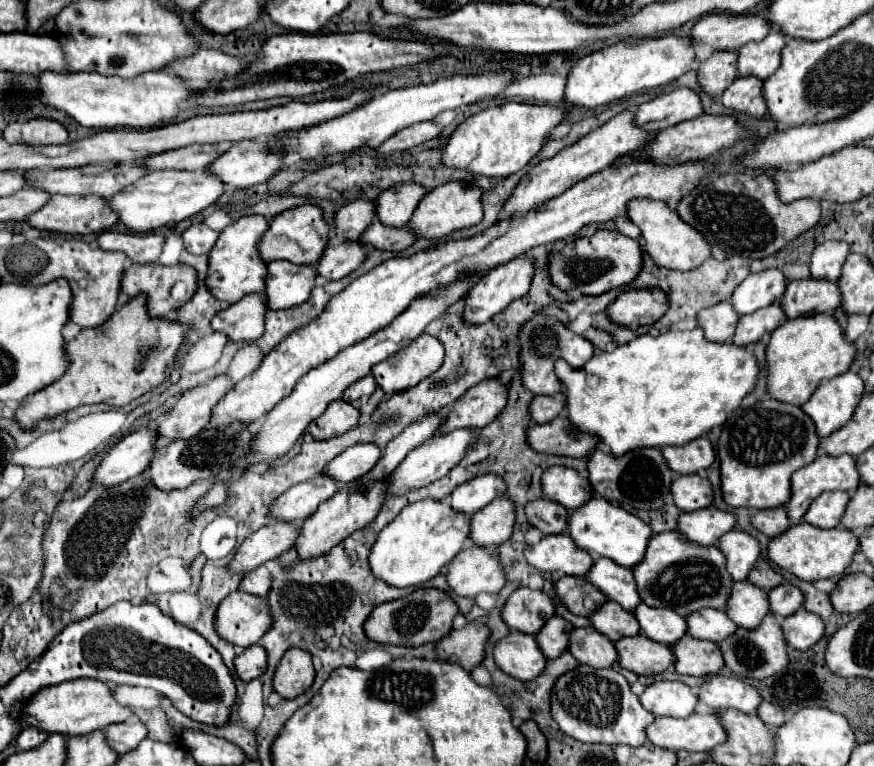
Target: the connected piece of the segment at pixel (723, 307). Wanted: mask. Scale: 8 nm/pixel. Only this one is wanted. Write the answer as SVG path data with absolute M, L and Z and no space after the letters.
M723 301L707 311L701 311L697 321L699 321L699 327L703 327L707 339L727 343L735 335L739 313L733 309L729 301Z

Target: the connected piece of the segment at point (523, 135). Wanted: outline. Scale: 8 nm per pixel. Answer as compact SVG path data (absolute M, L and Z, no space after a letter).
M505 103L487 107L465 119L443 149L441 163L451 169L467 169L485 177L507 177L527 167L527 163L545 145L549 131L563 119L563 109L553 105Z

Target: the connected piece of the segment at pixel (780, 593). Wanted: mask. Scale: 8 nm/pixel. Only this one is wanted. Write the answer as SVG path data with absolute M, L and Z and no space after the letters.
M781 583L779 587L769 591L769 603L771 603L771 611L775 615L787 617L803 607L805 595L799 587L795 587L791 583Z

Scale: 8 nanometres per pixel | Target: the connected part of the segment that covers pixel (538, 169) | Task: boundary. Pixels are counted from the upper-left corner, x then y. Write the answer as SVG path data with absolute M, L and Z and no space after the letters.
M623 111L619 115L615 115L611 121L607 121L603 127L591 131L589 135L581 137L575 145L565 147L563 151L559 151L555 157L551 159L543 159L539 161L529 173L525 173L521 177L521 181L517 183L517 187L513 189L511 197L505 201L503 205L503 213L499 215L497 221L503 219L511 219L515 215L525 215L527 211L535 209L537 205L565 193L569 187L573 187L575 183L587 179L589 175L603 171L607 167L613 165L613 161L621 155L627 155L631 151L637 151L639 147L645 147L645 143L649 139L653 139L655 133L647 133L643 129L637 129L633 125L633 113L631 111Z

